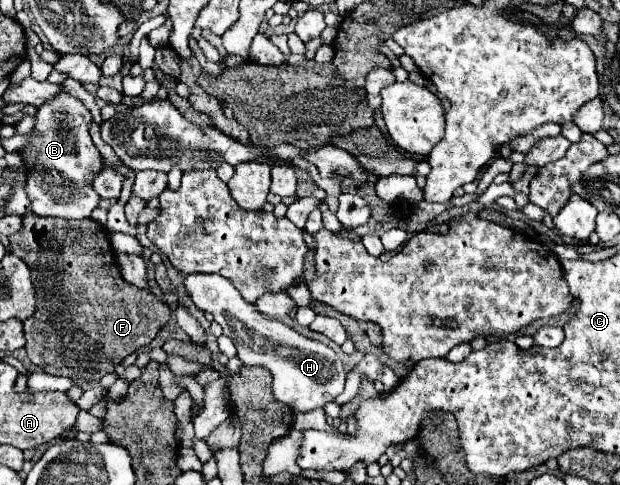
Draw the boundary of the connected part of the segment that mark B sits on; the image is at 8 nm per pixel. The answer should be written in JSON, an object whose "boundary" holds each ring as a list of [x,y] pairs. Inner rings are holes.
{"boundary":[[[65,90],[53,100],[45,102],[37,110],[37,122],[33,132],[39,136],[31,146],[23,148],[25,160],[29,160],[29,180],[27,194],[31,198],[31,208],[37,216],[57,216],[57,218],[89,218],[93,208],[99,204],[97,192],[91,188],[93,176],[101,170],[99,150],[89,136],[89,110]]]}

